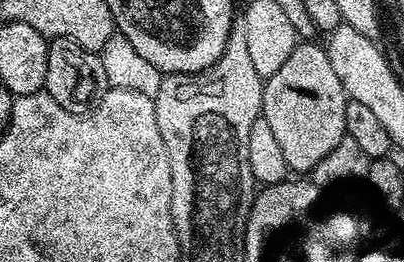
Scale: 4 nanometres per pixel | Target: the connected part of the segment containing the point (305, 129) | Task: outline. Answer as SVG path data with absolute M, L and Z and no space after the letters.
M296 44L293 55L285 59L285 63L277 72L263 82L262 119L269 123L288 170L295 175L307 175L333 147L337 147L345 131L345 107L348 95L343 89L341 79L337 79L337 71L333 71L333 63L329 63L329 55L322 44Z

